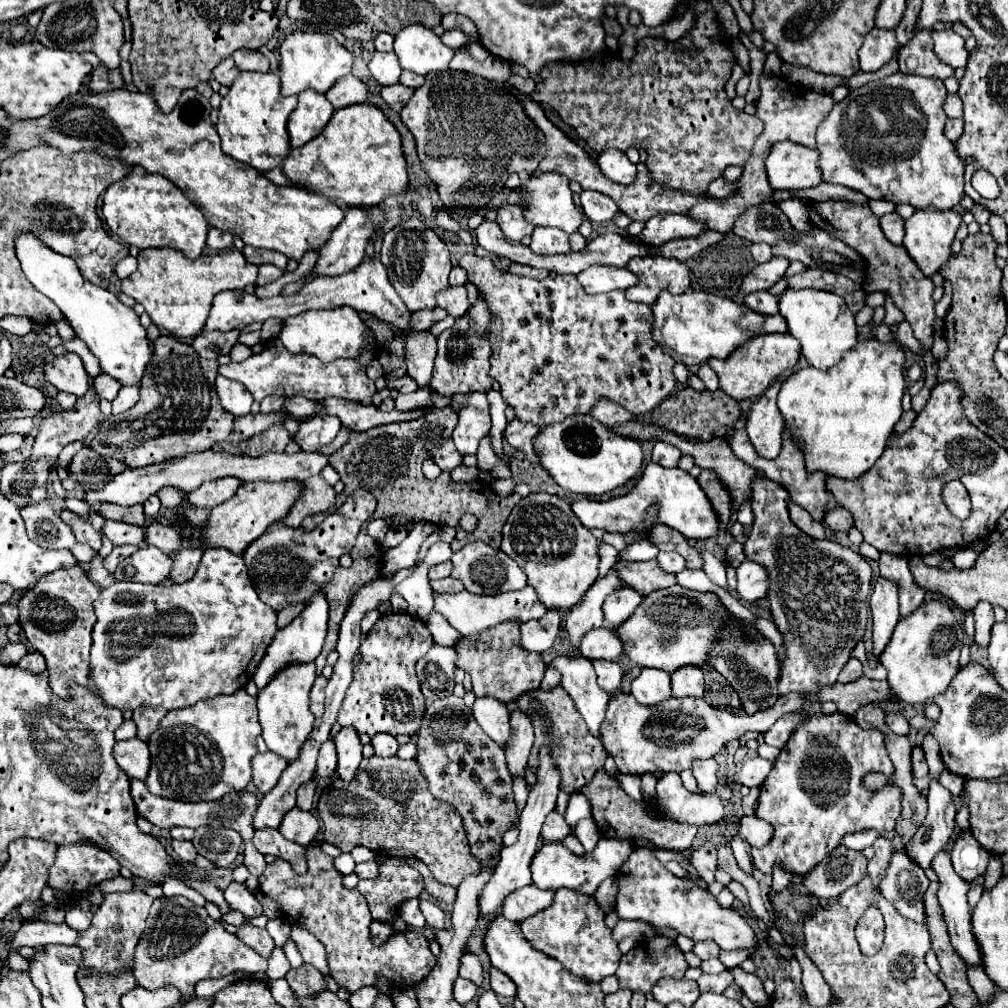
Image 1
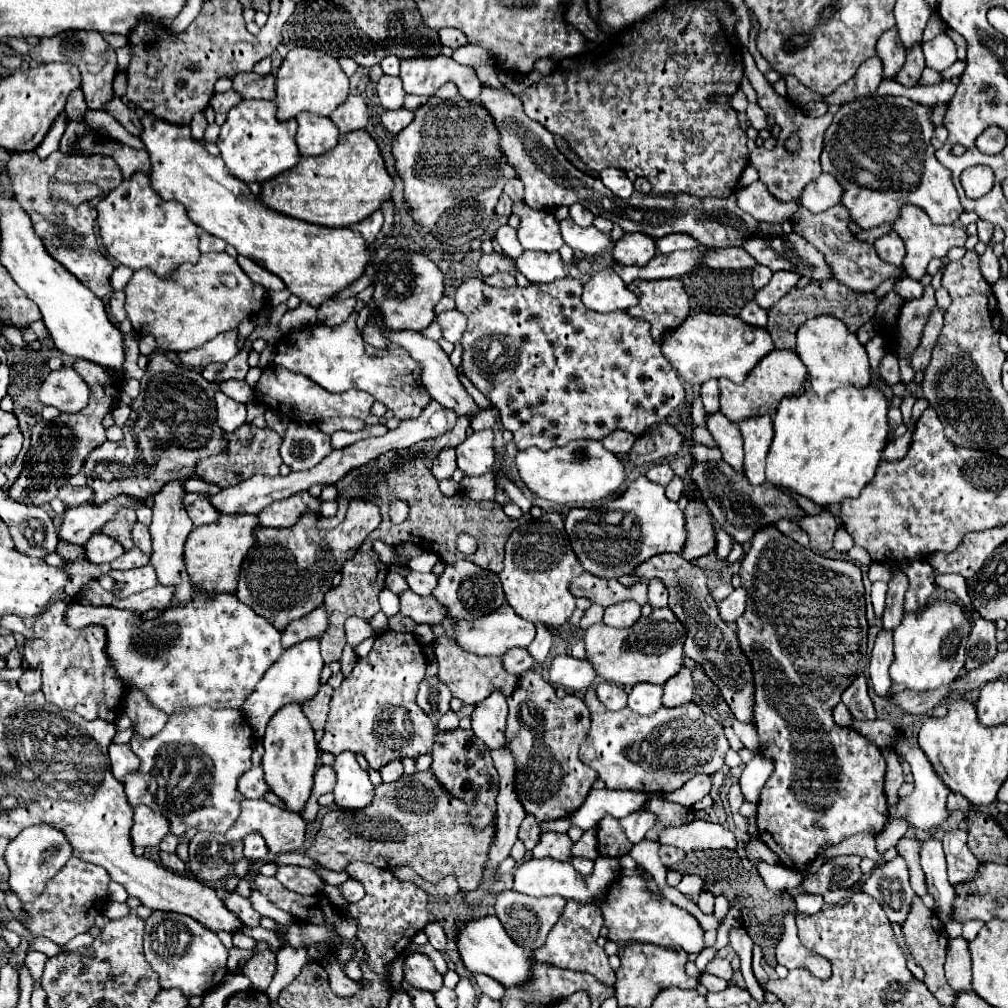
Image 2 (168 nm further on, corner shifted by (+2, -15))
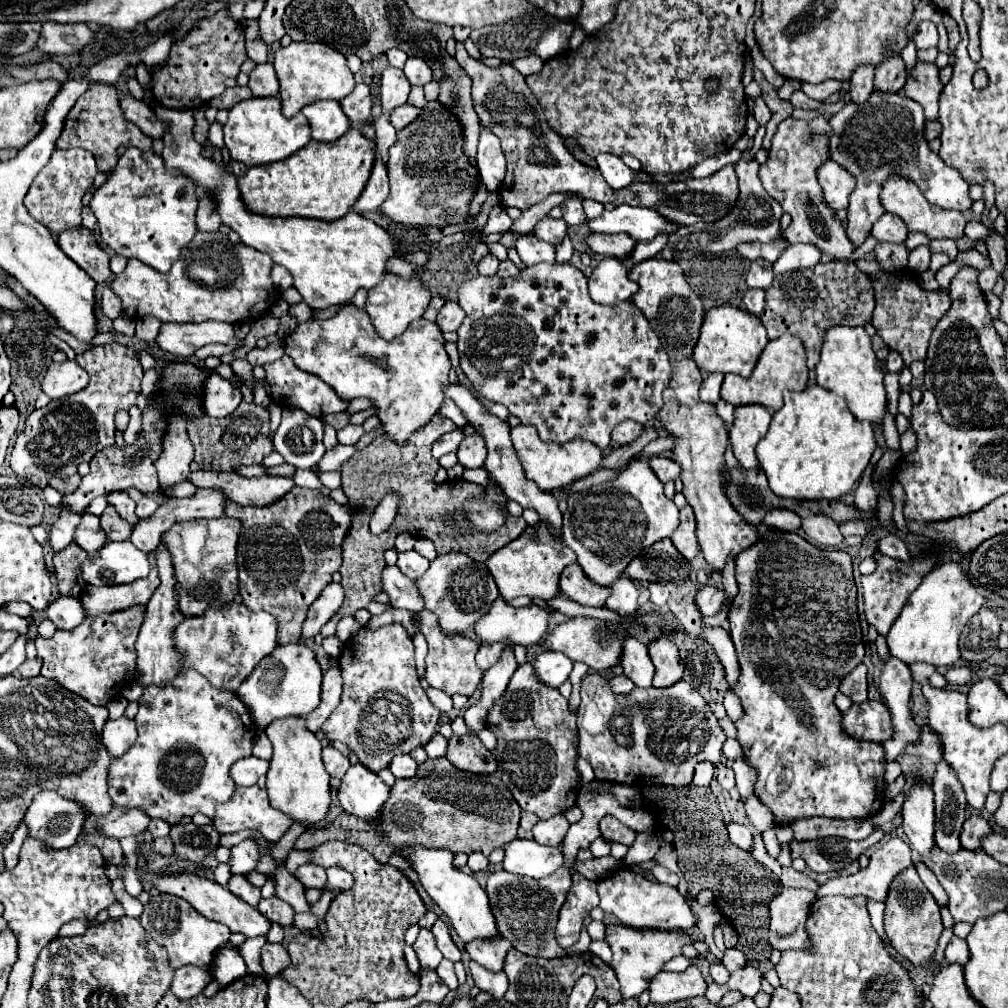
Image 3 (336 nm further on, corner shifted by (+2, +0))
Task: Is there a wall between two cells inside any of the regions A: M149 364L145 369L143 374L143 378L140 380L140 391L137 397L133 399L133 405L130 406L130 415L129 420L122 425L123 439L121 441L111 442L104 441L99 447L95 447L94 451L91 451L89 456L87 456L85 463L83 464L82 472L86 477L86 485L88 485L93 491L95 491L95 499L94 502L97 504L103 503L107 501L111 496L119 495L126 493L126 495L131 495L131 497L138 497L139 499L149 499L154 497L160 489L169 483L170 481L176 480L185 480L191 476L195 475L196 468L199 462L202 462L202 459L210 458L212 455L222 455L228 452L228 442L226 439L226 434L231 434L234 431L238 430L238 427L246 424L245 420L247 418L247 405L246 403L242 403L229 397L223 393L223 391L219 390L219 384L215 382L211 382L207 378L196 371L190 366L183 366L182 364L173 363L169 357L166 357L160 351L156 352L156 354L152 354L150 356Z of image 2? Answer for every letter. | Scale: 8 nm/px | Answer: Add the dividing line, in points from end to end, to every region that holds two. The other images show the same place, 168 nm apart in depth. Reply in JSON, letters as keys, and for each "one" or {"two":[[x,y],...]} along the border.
{"A":{"two":[[218,389],[214,393],[215,421],[226,433]]}}

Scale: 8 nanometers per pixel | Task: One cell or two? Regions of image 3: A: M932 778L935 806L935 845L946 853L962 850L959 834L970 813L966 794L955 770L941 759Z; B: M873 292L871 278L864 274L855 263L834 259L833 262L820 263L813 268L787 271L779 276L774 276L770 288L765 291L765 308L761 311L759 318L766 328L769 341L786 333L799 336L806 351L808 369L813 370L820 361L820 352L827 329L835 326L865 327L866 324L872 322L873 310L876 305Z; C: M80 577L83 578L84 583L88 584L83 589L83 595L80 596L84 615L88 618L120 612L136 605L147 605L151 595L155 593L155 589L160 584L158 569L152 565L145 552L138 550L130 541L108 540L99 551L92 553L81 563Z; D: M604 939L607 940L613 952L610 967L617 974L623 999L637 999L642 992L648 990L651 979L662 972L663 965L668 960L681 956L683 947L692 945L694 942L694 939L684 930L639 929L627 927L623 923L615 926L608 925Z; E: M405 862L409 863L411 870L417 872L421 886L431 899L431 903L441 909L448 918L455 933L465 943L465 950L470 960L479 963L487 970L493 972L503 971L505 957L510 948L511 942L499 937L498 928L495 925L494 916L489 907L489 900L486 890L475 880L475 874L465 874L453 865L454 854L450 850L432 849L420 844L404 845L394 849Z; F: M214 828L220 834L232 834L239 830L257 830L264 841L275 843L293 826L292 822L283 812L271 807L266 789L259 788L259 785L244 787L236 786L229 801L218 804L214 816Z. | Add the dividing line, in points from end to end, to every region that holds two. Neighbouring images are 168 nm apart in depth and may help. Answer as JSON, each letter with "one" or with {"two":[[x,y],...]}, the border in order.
{"A":"one","B":"one","C":{"two":[[151,564],[145,576],[128,583],[103,586],[88,585]]},"D":"one","E":{"two":[[498,937],[471,939],[465,943]]},"F":"one"}

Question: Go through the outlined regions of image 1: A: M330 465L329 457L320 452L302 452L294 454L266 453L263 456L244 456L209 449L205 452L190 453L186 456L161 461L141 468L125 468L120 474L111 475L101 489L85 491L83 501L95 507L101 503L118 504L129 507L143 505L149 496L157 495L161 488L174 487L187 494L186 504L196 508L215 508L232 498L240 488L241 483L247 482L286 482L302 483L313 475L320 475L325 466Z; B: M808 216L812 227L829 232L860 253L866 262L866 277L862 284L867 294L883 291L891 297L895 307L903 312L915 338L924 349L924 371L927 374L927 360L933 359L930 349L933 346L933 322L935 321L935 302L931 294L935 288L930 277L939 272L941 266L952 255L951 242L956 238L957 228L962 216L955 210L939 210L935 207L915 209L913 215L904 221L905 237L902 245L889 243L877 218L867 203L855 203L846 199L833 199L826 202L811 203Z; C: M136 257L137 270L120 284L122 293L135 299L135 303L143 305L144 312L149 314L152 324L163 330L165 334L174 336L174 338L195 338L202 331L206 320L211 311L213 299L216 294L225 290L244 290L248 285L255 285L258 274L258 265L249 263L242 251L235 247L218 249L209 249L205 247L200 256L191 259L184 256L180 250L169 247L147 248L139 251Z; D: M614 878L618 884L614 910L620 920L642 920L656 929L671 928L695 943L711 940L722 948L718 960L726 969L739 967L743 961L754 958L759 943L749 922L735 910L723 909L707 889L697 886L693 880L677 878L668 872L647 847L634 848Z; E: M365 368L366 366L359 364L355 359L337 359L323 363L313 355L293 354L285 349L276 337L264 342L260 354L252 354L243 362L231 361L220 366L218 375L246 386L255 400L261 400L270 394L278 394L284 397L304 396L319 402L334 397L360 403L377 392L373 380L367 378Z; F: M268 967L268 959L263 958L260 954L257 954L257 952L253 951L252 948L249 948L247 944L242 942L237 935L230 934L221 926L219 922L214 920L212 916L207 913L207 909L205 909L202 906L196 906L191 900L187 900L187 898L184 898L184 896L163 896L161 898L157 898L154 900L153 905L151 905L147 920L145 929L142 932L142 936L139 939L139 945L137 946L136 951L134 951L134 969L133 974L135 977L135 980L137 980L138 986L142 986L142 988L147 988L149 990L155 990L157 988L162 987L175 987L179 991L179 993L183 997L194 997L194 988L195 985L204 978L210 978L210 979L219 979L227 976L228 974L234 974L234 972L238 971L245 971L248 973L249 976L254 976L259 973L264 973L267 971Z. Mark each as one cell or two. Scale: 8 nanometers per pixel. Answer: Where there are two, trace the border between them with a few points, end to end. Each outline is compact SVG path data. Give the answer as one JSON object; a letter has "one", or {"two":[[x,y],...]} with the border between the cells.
{"A":{"two":[[241,482],[236,477],[218,477],[207,480],[186,493]]},"B":{"two":[[902,244],[916,266],[929,277]]},"C":"one","D":{"two":[[722,950],[745,948],[752,953]]},"E":"one","F":"one"}

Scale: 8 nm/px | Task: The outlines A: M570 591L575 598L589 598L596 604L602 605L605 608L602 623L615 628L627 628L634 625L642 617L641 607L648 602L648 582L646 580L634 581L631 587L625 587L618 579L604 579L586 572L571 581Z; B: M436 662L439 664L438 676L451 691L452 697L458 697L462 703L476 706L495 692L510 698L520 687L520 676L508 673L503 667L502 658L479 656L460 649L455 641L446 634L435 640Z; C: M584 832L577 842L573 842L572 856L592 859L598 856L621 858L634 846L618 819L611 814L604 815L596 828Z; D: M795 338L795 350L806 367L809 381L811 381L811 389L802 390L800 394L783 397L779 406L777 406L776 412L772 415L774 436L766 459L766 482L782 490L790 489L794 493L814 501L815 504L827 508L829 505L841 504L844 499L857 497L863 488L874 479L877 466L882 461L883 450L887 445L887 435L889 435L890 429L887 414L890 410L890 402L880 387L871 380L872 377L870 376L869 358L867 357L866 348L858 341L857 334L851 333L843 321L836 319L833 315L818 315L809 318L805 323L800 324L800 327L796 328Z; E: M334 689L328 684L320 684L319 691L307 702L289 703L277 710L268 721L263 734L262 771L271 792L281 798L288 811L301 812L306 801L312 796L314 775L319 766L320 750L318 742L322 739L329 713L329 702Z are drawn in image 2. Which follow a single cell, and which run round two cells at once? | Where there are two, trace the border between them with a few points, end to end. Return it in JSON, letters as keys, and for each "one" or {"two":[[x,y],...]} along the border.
{"A":{"two":[[641,606],[636,601],[627,599],[610,604],[605,608]]},"B":"one","C":{"two":[[596,828],[595,834],[599,855]]},"D":{"two":[[871,382],[861,387],[845,382],[824,395],[811,390]]},"E":{"two":[[302,704],[301,710],[310,722],[314,739],[317,742]]}}

